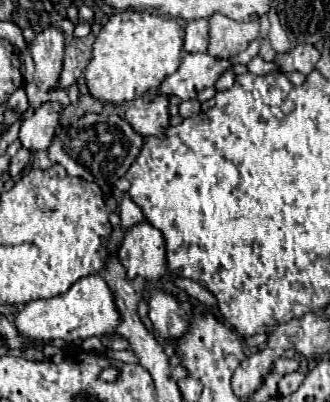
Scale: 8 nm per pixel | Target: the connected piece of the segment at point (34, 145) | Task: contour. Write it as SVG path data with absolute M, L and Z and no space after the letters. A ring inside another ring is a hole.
M42 103L30 119L22 121L18 133L22 147L26 147L30 153L48 149L60 119L60 111L62 111L60 103Z

